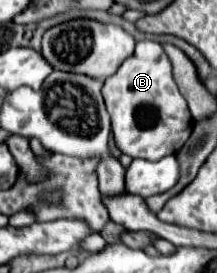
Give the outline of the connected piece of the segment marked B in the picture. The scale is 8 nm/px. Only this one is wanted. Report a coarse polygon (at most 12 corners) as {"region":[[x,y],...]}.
{"region":[[139,42],[101,92],[115,144],[155,162],[193,116],[161,44]]}

